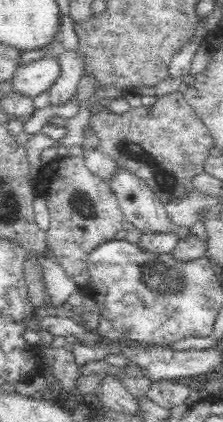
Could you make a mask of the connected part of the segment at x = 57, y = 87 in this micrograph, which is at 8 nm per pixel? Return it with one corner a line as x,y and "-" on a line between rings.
63,49
56,55
59,64
59,75
48,91
48,106
64,106
77,91
77,86
83,71
84,56

